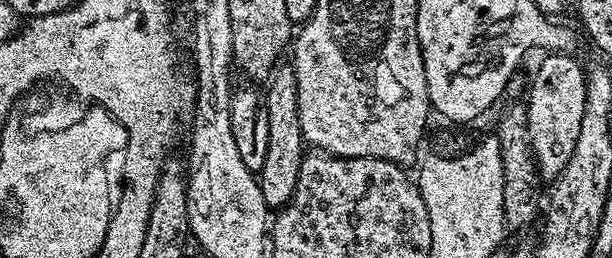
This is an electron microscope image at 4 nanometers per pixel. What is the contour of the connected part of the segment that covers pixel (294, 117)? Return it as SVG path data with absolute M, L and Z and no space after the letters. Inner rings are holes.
M293 64L275 65L264 89L264 98L268 113L268 152L265 153L264 167L257 174L257 178L267 210L277 211L290 202L292 191L296 191L296 179L300 179L302 158L308 152L306 140L300 131L300 111L296 103L296 75Z

